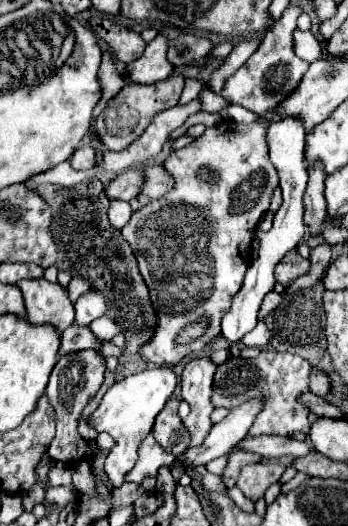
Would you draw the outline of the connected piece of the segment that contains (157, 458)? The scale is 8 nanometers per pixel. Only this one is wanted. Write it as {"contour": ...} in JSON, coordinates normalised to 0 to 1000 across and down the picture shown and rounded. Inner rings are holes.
{"contour":[[[425,825],[425,833],[402,844],[397,852],[402,859],[402,878],[391,878],[391,886],[356,901],[356,916],[385,916],[385,920],[408,920],[414,905],[448,905],[460,886],[489,886],[500,878],[500,867],[483,863],[448,837],[437,825]]]}

